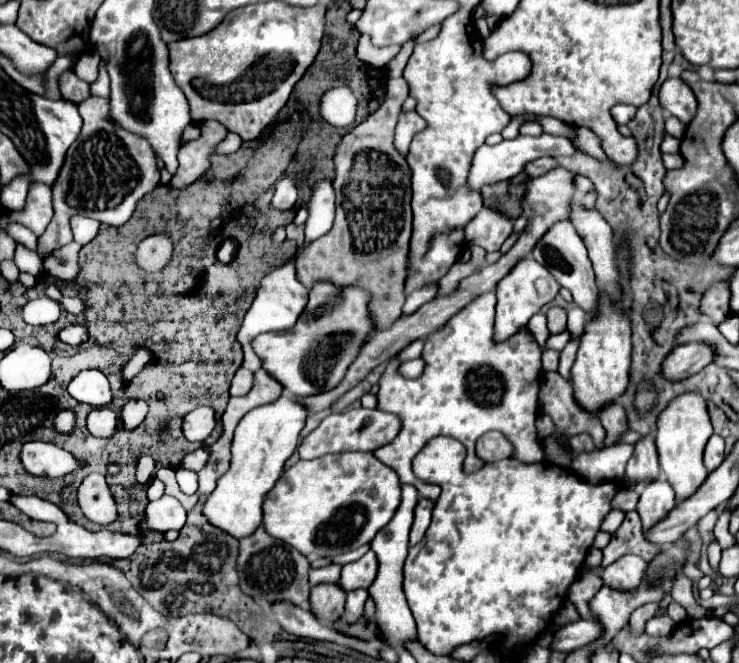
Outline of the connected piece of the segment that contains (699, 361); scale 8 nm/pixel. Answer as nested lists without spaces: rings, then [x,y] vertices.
[[[689,342],[685,346],[675,346],[671,358],[663,362],[661,376],[667,378],[689,378],[697,374],[707,364],[713,362],[713,348],[707,342]]]

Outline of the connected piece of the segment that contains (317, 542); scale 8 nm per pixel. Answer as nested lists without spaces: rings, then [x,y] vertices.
[[[373,452],[327,454],[315,460],[299,460],[295,466],[283,472],[263,502],[263,526],[271,536],[291,544],[305,556],[315,554],[321,558],[333,558],[371,542],[373,536],[393,518],[399,502],[401,482],[397,472],[379,462]]]

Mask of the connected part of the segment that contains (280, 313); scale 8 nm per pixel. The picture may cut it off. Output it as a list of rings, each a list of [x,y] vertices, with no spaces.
[[[287,262],[285,266],[281,266],[281,268],[273,270],[271,274],[267,274],[263,278],[261,288],[257,290],[257,296],[255,296],[251,308],[247,310],[243,326],[241,326],[239,334],[237,334],[239,342],[243,344],[243,352],[245,352],[243,366],[249,368],[249,370],[253,370],[253,372],[259,370],[261,368],[261,360],[253,356],[253,348],[251,348],[253,338],[257,334],[263,334],[263,332],[275,332],[275,330],[293,328],[305,306],[307,306],[307,288],[295,278],[295,266],[293,266],[293,262]]]

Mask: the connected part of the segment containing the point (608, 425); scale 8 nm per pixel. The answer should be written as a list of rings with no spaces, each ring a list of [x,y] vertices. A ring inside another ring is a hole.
[[[621,404],[619,406],[607,406],[607,408],[599,410],[597,416],[599,416],[603,428],[607,430],[607,438],[605,438],[607,446],[615,444],[617,436],[623,434],[625,430],[629,430],[627,428],[627,416],[625,416],[625,410]]]

